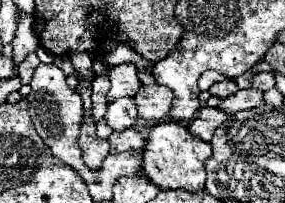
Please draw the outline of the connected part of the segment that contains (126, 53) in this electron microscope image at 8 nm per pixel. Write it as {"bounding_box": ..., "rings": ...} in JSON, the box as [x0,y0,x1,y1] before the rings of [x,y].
{"bounding_box":[105,42,151,70],"rings":[[[118,42],[115,49],[105,55],[105,60],[109,66],[131,62],[140,70],[145,70],[151,64],[148,60],[136,53],[134,49],[121,42]]]}

